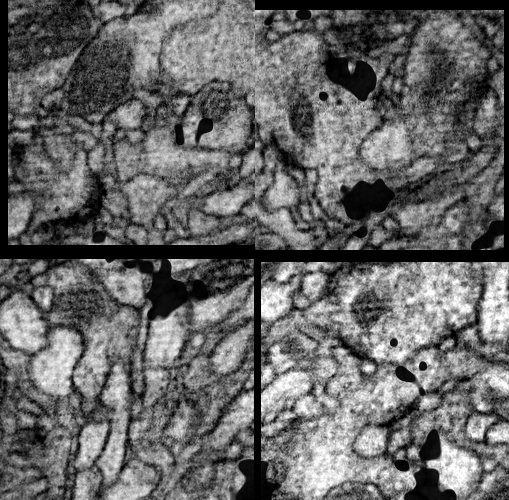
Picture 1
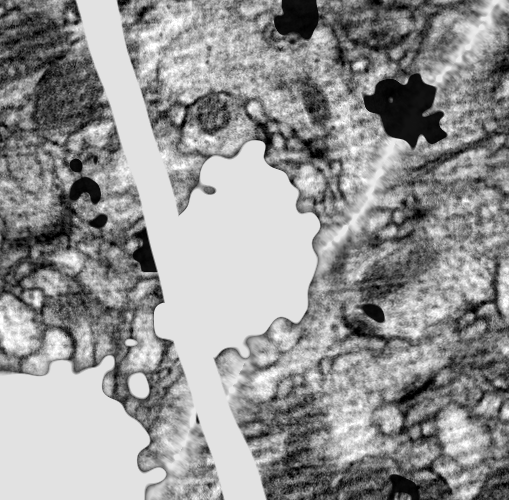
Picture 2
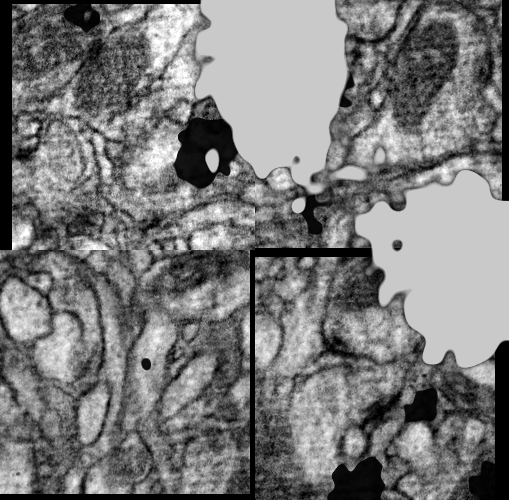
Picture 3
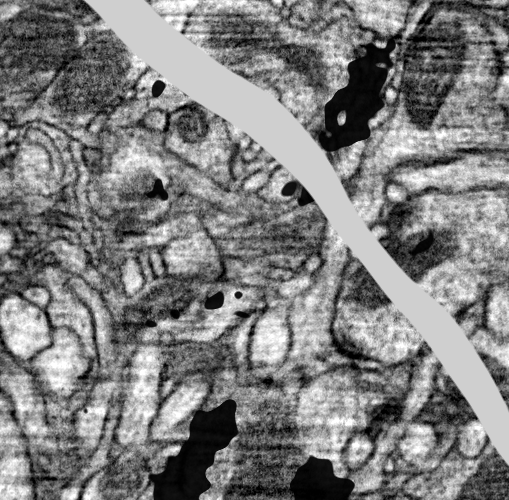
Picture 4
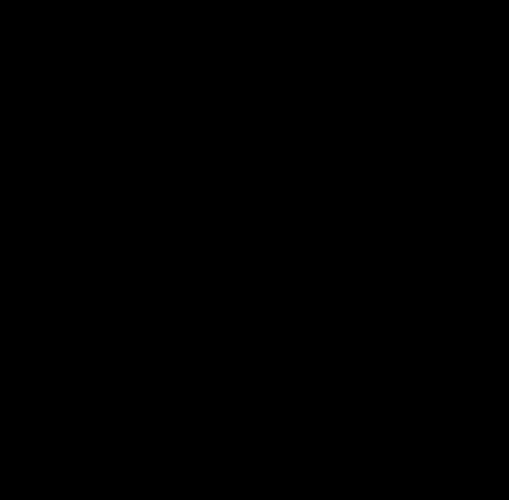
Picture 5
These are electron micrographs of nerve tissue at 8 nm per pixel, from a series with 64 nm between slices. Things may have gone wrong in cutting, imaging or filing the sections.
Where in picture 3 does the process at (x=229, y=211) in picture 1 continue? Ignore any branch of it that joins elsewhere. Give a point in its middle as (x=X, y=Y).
(x=217, y=213)

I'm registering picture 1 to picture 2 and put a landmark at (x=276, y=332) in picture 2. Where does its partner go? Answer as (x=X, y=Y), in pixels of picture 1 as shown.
(x=275, y=355)

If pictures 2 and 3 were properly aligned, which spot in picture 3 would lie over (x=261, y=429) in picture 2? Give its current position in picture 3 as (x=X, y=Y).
(x=233, y=437)

